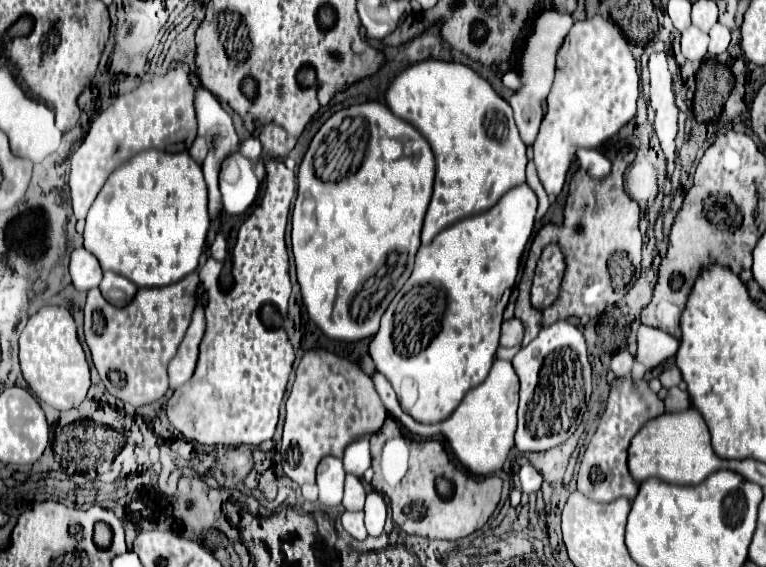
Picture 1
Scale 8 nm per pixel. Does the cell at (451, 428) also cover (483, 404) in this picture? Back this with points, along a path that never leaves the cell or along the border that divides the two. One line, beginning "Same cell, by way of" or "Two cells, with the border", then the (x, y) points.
Same cell, by way of (470, 424)

